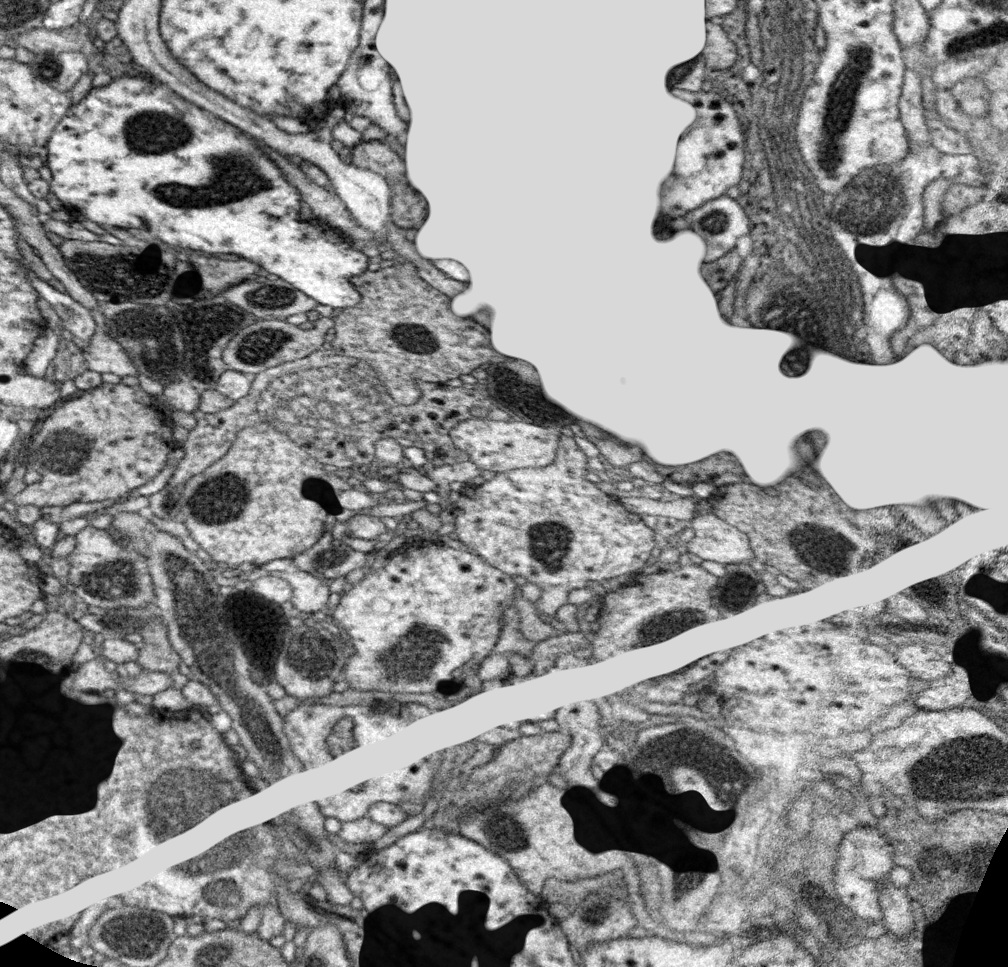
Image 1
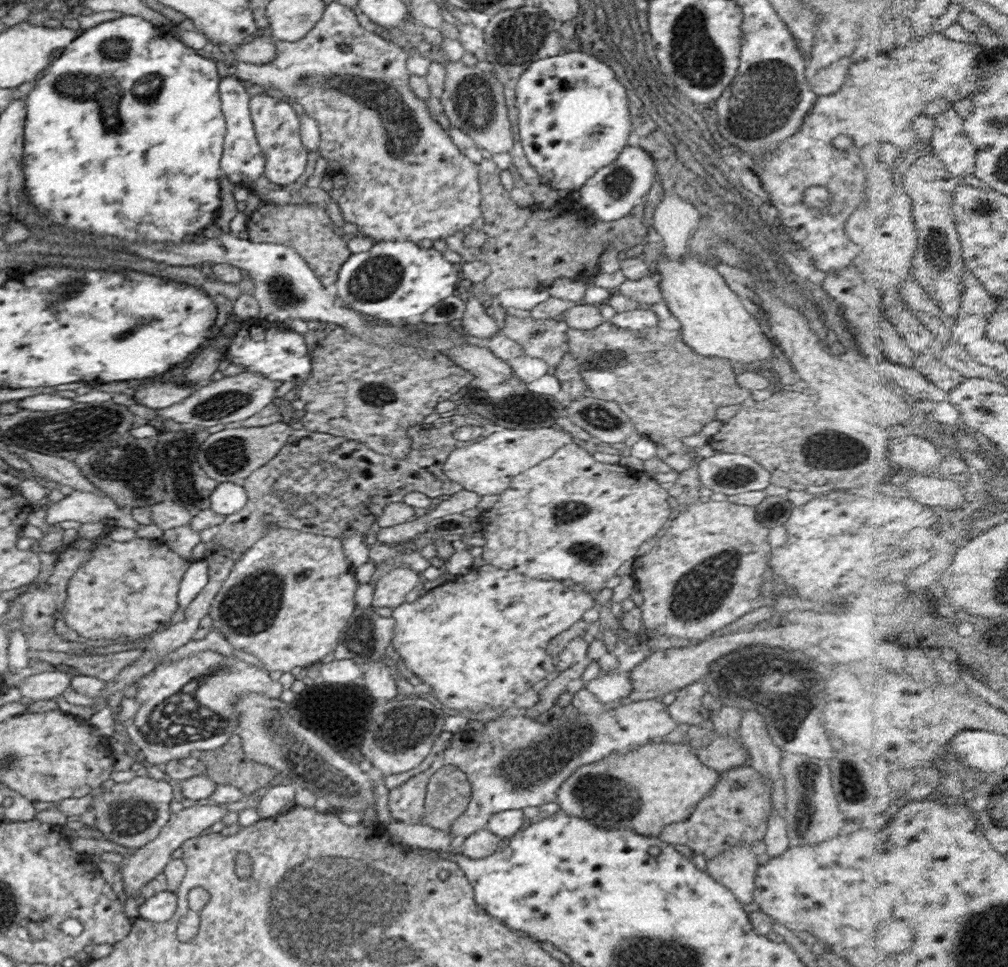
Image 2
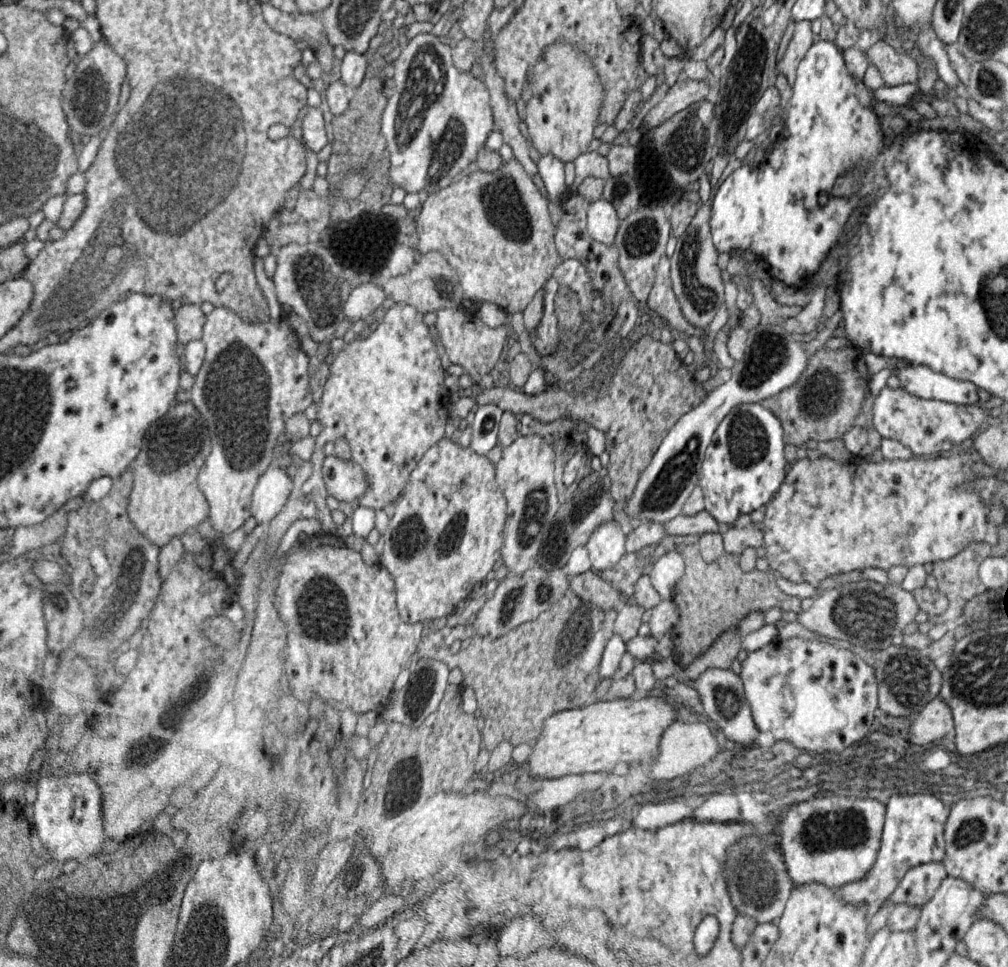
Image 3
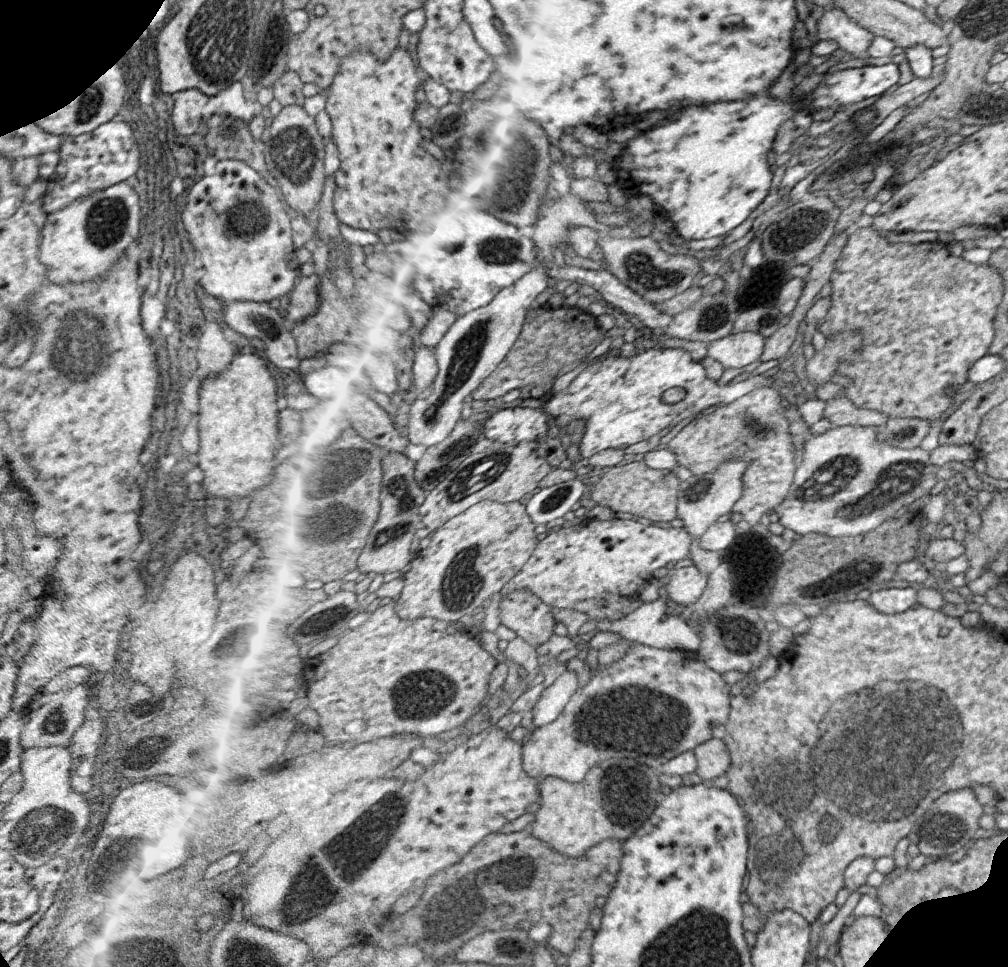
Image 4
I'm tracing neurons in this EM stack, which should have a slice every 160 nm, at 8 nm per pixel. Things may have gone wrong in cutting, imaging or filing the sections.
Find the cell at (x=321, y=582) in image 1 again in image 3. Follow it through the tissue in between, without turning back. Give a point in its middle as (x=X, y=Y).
(x=363, y=300)

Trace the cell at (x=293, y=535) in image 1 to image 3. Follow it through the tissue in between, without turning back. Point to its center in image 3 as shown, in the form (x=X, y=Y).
(x=493, y=229)

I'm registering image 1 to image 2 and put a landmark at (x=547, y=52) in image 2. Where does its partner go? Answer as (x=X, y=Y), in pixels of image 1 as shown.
(x=689, y=81)

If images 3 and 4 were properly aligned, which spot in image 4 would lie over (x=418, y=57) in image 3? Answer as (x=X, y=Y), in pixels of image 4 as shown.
(x=927, y=484)

